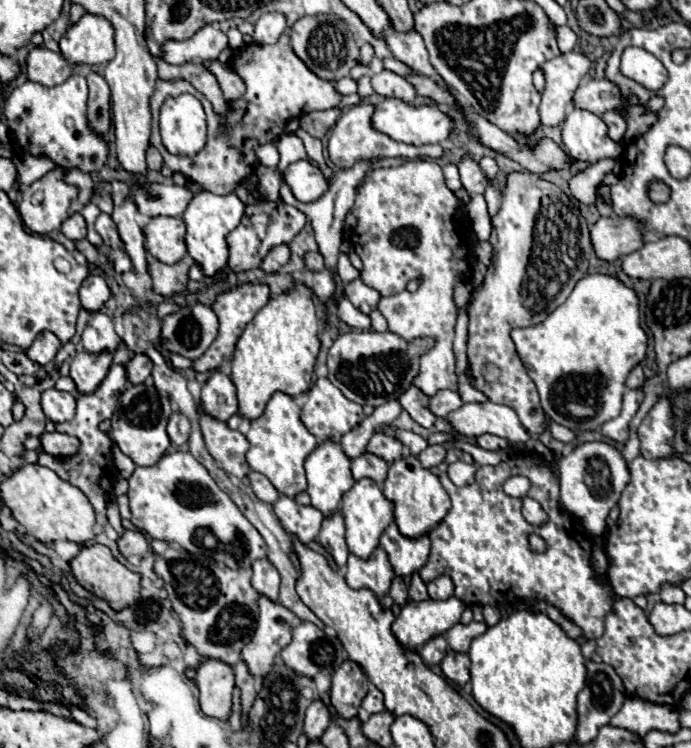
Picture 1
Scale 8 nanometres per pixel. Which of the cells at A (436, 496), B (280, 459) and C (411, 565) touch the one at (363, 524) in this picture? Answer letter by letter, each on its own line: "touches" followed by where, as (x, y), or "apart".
A: touches (389, 501)
B: apart
C: touches (383, 532)

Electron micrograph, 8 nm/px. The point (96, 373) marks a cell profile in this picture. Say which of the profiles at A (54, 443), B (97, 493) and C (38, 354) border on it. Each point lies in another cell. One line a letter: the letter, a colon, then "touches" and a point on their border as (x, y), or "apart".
A: apart
B: touches (100, 383)
C: apart

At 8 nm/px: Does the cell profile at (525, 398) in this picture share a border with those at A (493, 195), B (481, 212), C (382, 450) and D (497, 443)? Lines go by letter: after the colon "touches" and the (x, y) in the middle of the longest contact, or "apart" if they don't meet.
A: touches (499, 206)
B: touches (491, 227)
C: apart
D: apart

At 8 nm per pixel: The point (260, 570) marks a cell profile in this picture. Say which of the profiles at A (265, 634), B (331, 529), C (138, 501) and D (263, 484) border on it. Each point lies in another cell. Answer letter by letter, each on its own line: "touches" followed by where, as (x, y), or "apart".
A: touches (269, 599)
B: apart
C: touches (258, 559)
D: apart

